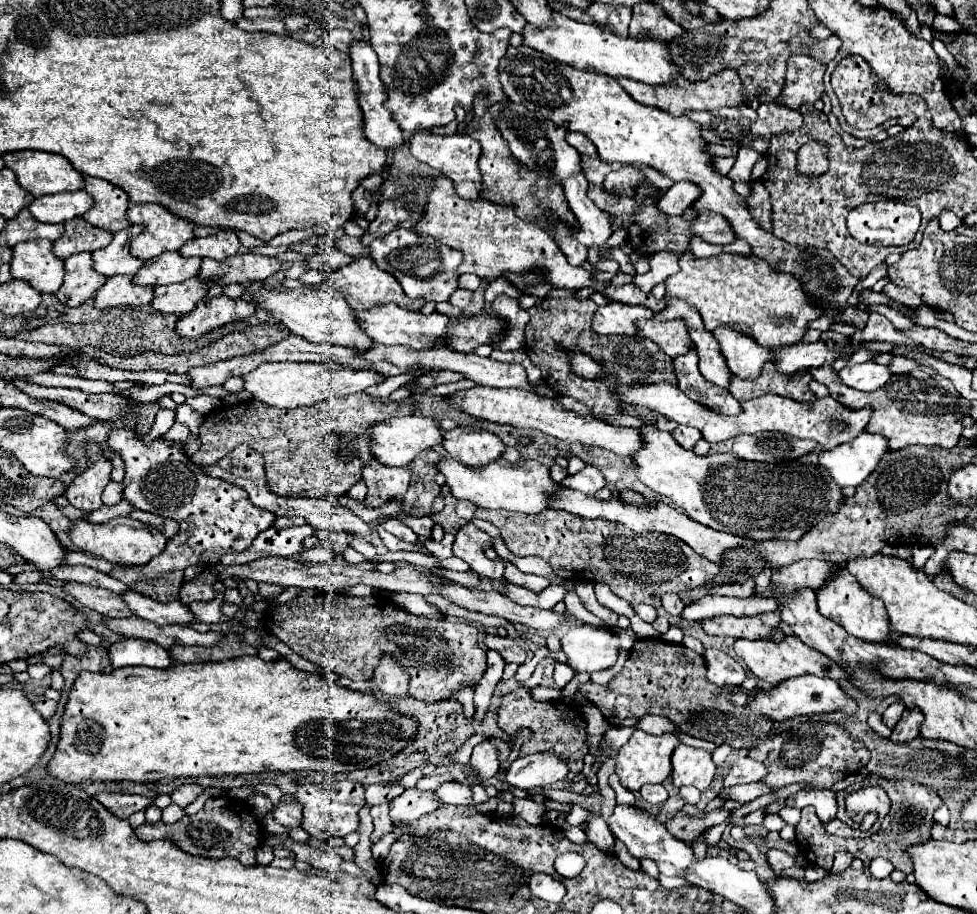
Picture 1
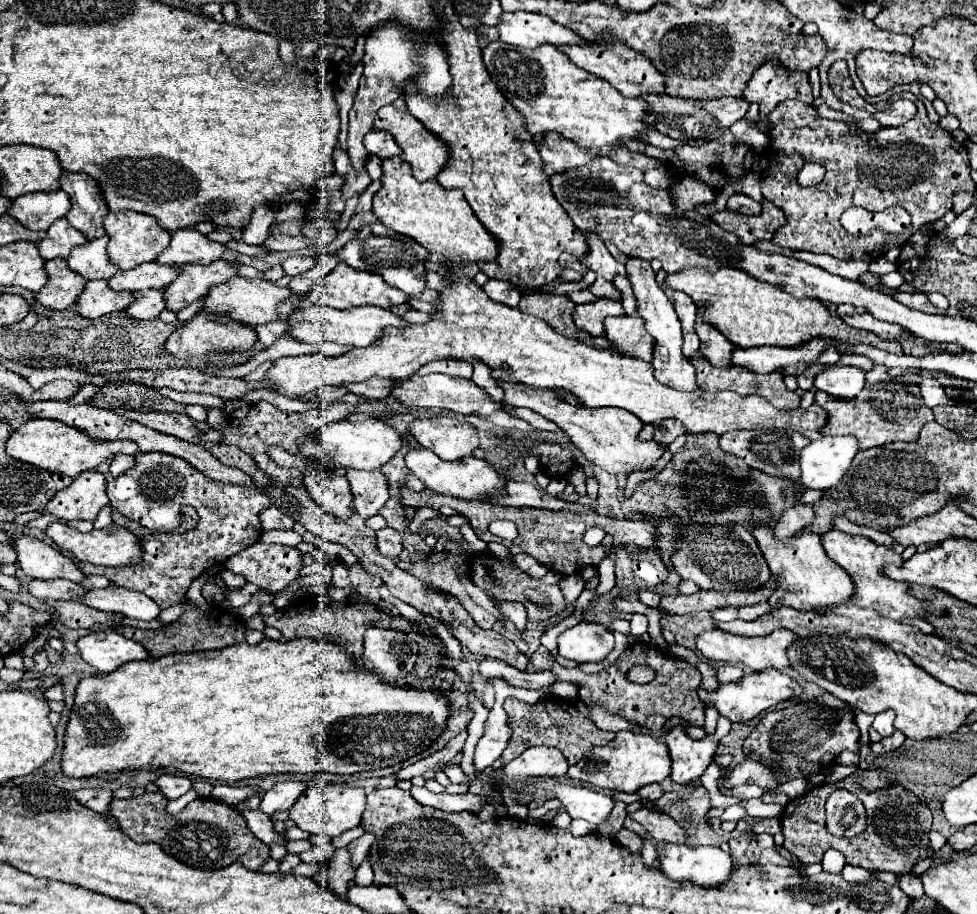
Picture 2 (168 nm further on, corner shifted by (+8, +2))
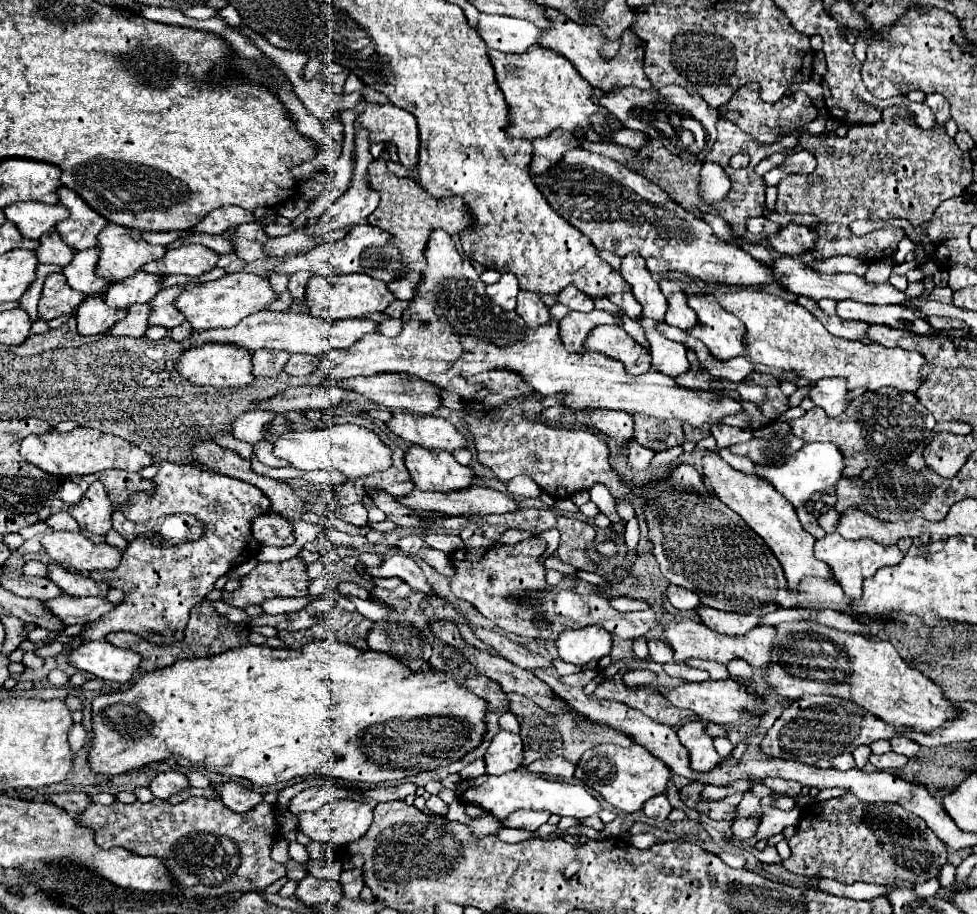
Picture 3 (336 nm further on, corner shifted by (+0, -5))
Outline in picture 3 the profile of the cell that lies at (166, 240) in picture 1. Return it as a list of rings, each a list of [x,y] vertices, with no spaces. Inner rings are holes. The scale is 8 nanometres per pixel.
[[[109,224],[97,236],[97,250],[97,276],[119,282],[139,272],[143,264],[161,258],[167,248],[147,244],[137,230]]]

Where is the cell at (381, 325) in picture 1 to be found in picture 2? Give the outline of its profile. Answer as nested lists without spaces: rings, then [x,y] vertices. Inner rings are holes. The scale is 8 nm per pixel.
[[[309,305],[307,309],[299,309],[295,313],[295,323],[289,329],[289,335],[301,341],[309,343],[321,343],[321,341],[333,341],[339,345],[353,345],[353,347],[369,347],[377,339],[381,339],[385,327],[407,327],[409,323],[395,315],[389,309],[373,307],[373,305],[361,305],[351,309],[333,309],[333,307],[319,307]]]

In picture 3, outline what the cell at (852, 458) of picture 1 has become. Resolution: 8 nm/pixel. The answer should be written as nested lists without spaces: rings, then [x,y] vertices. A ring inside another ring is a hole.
[[[813,442],[813,444],[805,444],[799,452],[791,454],[785,460],[785,464],[781,464],[781,466],[755,464],[753,472],[757,478],[771,484],[781,496],[785,496],[797,508],[801,502],[807,502],[815,492],[829,488],[829,486],[835,486],[843,474],[843,468],[845,468],[845,462],[843,462],[843,456],[837,450],[837,446],[833,446],[829,442],[825,442],[825,444]]]

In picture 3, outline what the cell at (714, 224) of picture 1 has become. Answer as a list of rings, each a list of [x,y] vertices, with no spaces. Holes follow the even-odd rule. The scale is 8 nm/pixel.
[[[783,226],[777,234],[769,236],[771,246],[785,256],[801,256],[805,252],[811,252],[817,244],[817,230],[807,230],[805,226]]]

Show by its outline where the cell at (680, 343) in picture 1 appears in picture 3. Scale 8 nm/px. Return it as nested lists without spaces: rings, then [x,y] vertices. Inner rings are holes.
[[[617,326],[593,328],[585,338],[583,352],[599,352],[613,360],[619,360],[629,374],[643,374],[651,370],[649,352],[641,348],[623,328]]]

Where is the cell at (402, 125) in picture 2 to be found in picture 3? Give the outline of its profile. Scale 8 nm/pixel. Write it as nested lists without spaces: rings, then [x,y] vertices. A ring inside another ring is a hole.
[[[365,102],[365,110],[357,114],[353,122],[355,130],[367,128],[371,142],[393,142],[399,150],[399,162],[415,170],[419,132],[417,120],[411,112],[405,112],[393,104],[371,104]]]

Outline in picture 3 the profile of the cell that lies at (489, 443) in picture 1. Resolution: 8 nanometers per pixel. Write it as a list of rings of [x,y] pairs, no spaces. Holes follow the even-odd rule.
[[[391,410],[391,420],[385,422],[391,434],[425,448],[441,448],[447,452],[455,452],[465,448],[463,434],[457,432],[457,428],[439,418],[439,416],[415,416],[403,410]]]

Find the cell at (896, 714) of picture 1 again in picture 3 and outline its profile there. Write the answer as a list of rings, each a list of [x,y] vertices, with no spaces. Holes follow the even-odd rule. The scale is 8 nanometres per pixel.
[[[893,736],[891,738],[891,750],[897,752],[897,754],[903,754],[907,758],[913,758],[919,752],[919,748],[921,746],[917,742],[913,742],[913,740],[905,738],[905,736]]]

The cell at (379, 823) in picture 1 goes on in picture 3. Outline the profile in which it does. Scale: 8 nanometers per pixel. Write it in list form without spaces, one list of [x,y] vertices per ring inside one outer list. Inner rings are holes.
[[[345,870],[341,874],[341,890],[347,898],[357,898],[359,892],[363,890],[363,878],[361,878],[361,870]]]

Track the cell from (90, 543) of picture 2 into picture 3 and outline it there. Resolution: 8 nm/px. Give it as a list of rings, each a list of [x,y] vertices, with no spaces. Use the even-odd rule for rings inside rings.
[[[47,532],[41,546],[55,564],[69,566],[77,572],[113,570],[121,562],[121,550],[103,544],[93,544],[81,532]]]

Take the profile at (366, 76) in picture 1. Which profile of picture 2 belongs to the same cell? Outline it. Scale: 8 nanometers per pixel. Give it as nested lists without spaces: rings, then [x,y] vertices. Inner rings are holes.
[[[371,129],[371,131],[365,135],[363,145],[365,145],[365,149],[367,149],[371,155],[377,155],[379,159],[401,157],[401,155],[403,155],[401,147],[393,141],[393,135],[389,135],[387,131]]]

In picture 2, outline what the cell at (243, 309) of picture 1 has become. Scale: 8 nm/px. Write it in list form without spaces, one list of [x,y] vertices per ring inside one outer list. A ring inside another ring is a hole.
[[[199,311],[191,321],[183,323],[169,335],[165,347],[177,359],[191,359],[201,357],[209,351],[247,351],[255,343],[255,339],[257,335],[251,325],[233,321],[229,315],[211,315],[209,311]]]

